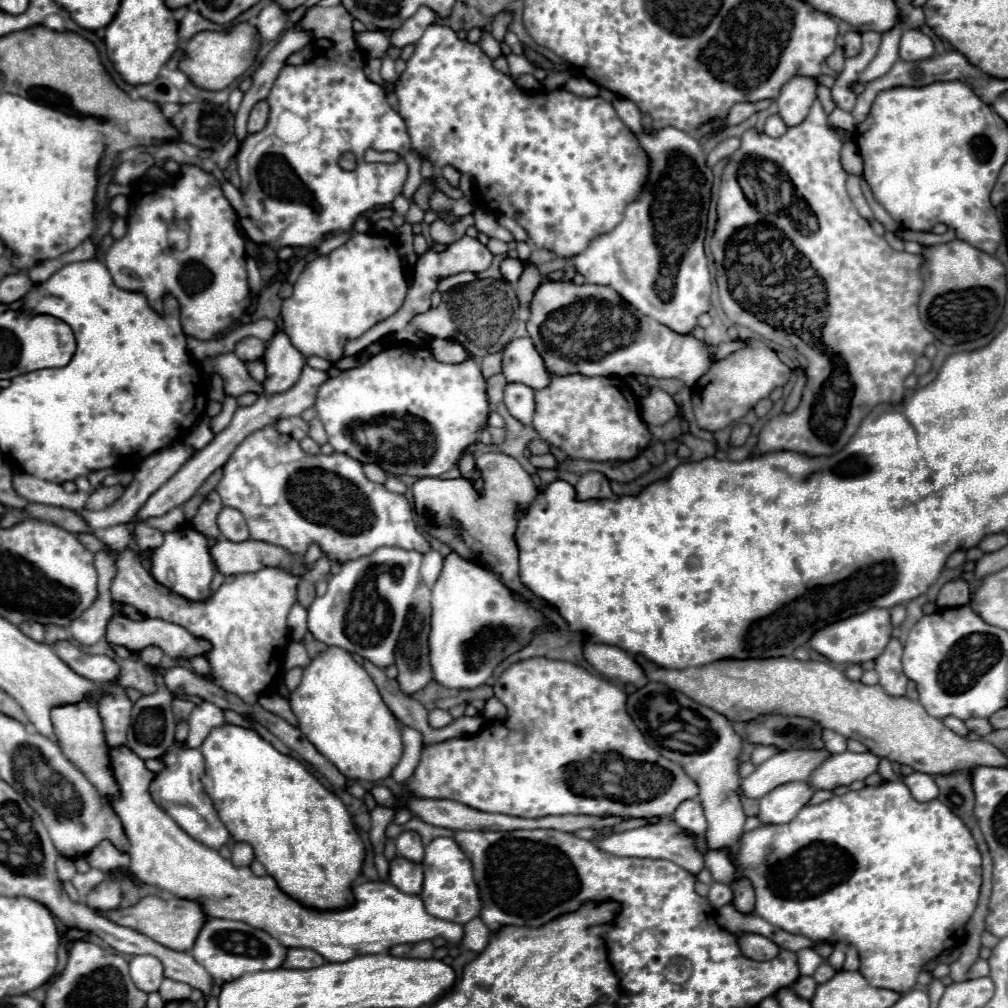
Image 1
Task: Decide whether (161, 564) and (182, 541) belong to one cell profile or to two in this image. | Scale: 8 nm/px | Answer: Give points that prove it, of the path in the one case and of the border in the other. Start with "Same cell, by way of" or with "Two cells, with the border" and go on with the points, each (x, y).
Same cell, by way of (169, 549)

